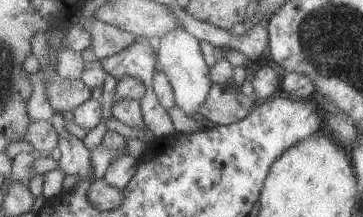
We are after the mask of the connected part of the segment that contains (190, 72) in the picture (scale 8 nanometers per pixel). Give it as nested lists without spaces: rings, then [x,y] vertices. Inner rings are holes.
[[[178,28],[172,30],[163,39],[159,40],[158,51],[160,52],[160,63],[162,70],[170,76],[174,85],[177,104],[186,115],[200,114],[200,110],[208,104],[212,89],[212,68],[206,62],[206,56],[202,52],[202,42],[196,38],[188,29]]]

